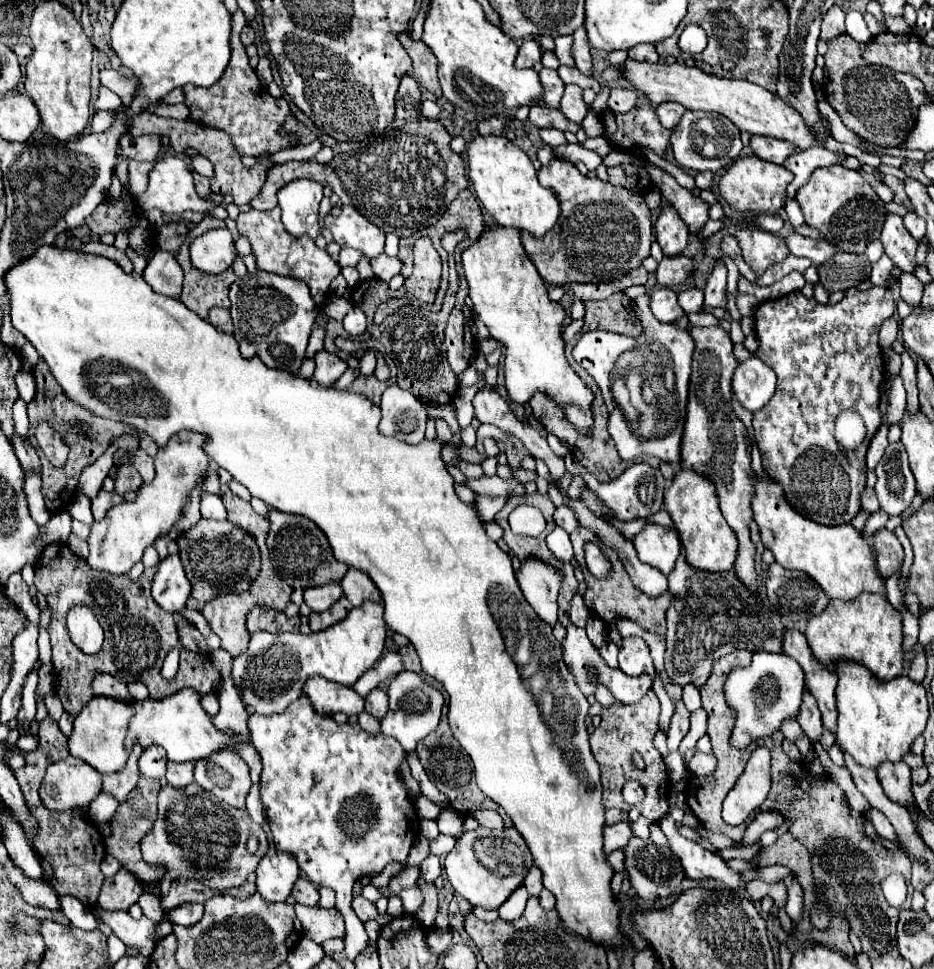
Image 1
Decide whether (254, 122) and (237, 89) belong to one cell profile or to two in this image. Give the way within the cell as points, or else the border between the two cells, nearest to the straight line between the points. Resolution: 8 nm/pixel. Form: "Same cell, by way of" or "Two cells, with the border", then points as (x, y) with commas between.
Same cell, by way of (252, 103)

